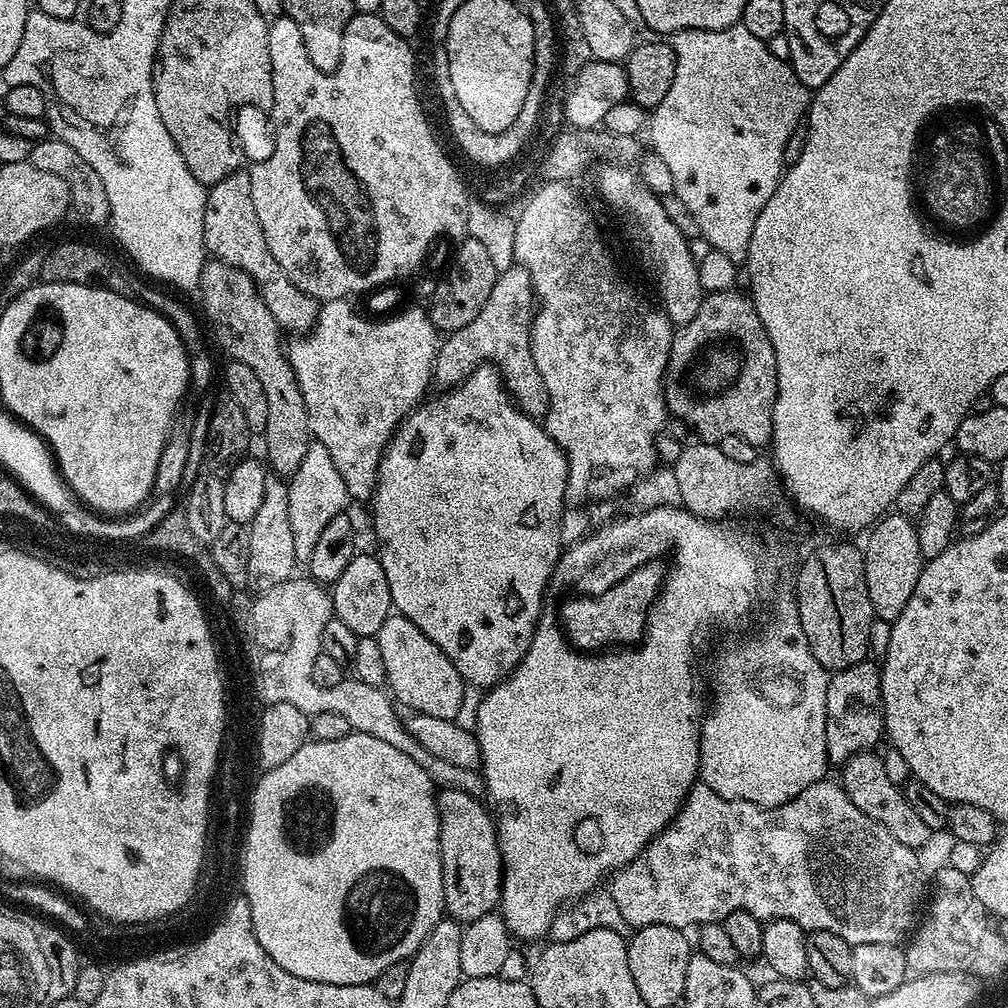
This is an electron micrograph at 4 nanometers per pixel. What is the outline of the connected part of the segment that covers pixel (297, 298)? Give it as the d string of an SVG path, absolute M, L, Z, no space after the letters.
M248 171L232 172L226 178L222 178L222 182L211 185L207 193L208 197L202 203L202 244L207 255L240 268L250 276L256 283L256 289L260 291L262 302L266 302L266 310L274 314L274 322L278 322L278 326L285 333L311 332L320 313L321 301L298 290L298 286L290 282L282 266L274 262L274 254L270 254L270 246L266 246L258 214L254 214L254 198L250 198Z

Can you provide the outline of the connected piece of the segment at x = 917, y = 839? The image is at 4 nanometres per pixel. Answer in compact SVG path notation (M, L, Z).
M865 750L854 754L842 765L843 790L850 798L850 802L854 802L854 806L858 806L858 810L862 810L862 814L866 814L866 818L874 818L874 822L886 826L886 830L890 830L890 834L894 834L894 838L898 838L898 842L902 842L902 846L920 850L930 836L930 829L926 826L922 814L918 810L914 810L914 806L910 806L901 785L896 785L892 781L891 774L884 769L883 758L875 756L876 754L875 751Z

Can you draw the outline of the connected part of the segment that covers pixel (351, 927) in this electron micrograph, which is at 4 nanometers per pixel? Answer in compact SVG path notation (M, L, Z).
M353 731L352 735L346 738L338 738L338 742L306 742L300 747L298 754L294 754L294 758L286 758L286 762L282 762L282 766L274 766L261 771L259 774L261 775L260 781L252 788L252 805L249 806L248 810L246 808L248 837L246 834L242 840L242 889L250 902L252 929L256 932L258 942L262 942L266 954L270 954L270 958L274 958L274 962L278 962L278 966L282 966L282 970L290 970L290 974L294 974L298 978L319 980L321 984L372 984L378 978L378 974L382 974L382 970L386 970L386 966L394 966L394 962L408 960L415 956L424 939L432 933L434 926L446 912L444 907L444 875L442 874L442 858L440 857L440 809L436 806L438 788L437 785L432 783L428 772L422 770L422 766L418 766L418 762L414 762L414 758L402 754L402 750L394 750L394 746L386 746L386 742L382 742L373 736L368 736L365 732Z

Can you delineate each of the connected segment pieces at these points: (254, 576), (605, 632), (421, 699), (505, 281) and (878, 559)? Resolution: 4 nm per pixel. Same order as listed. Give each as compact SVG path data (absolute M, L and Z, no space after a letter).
M270 474L266 478L266 494L262 498L262 506L258 506L258 514L254 514L252 523L248 525L248 533L250 562L246 576L247 579L252 579L256 590L278 586L278 582L291 580L297 571L298 557L294 546L294 530L290 526L288 484L281 477Z
M659 559L649 560L597 597L573 596L572 599L565 599L562 602L564 605L564 621L568 632L572 632L570 638L580 640L580 632L584 632L584 644L600 644L609 639L616 641L616 636L620 636L620 638L622 636L634 638L634 634L642 636L645 633L646 626L638 620L647 618L642 615L644 596L656 599L666 579L666 566L663 564L664 562Z
M399 614L388 616L375 637L386 665L387 691L412 712L430 714L430 718L455 720L466 685L444 651L434 646L414 622Z
M513 266L497 275L494 290L490 290L490 298L482 305L467 326L462 330L449 332L443 337L436 353L434 380L441 389L456 387L470 373L481 366L495 366L504 378L504 387L509 397L521 412L527 412L533 418L543 417L548 410L548 391L546 382L542 382L542 374L538 374L538 366L532 357L530 332L520 325L516 312L520 312L534 300L532 283L526 269Z
M888 514L872 524L866 537L868 541L862 544L862 551L872 615L877 621L891 622L906 610L906 602L910 602L910 594L914 594L914 586L918 586L920 572L926 563L918 550L916 525L907 516Z

